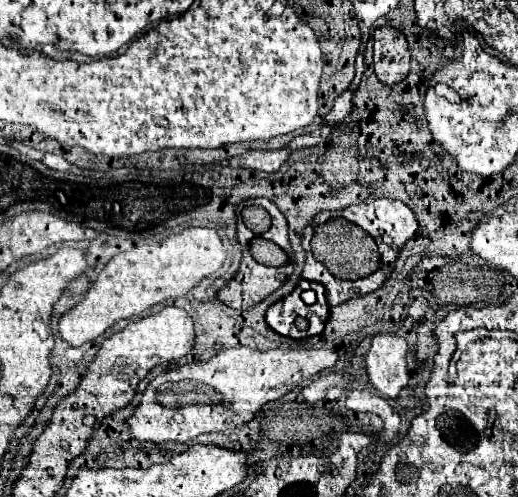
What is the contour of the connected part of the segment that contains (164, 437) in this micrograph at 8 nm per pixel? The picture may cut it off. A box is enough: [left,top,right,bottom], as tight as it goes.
[125,346,337,442]

